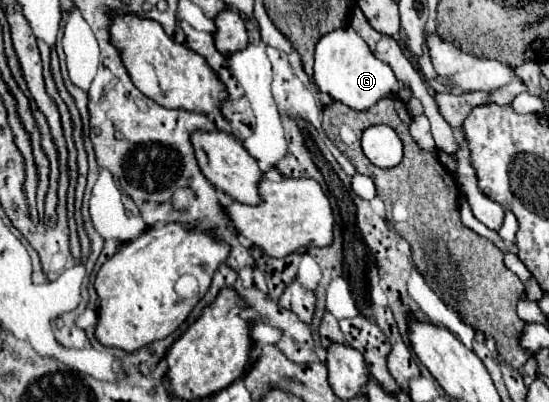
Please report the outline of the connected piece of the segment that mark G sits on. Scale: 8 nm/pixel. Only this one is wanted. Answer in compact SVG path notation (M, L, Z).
M353 27L335 29L321 37L315 49L315 83L323 93L331 99L355 109L365 111L371 109L377 101L391 97L399 91L397 77L393 69L377 59L369 45L361 39L361 35Z

